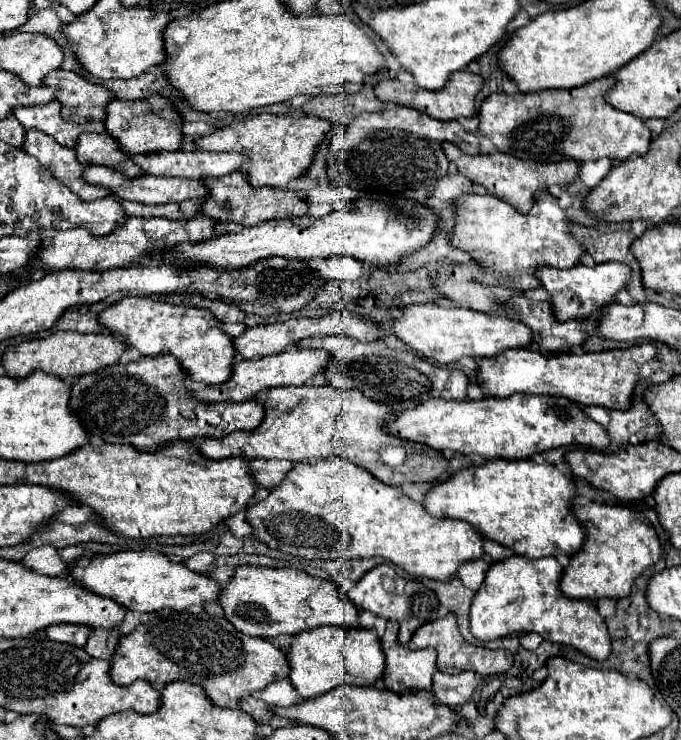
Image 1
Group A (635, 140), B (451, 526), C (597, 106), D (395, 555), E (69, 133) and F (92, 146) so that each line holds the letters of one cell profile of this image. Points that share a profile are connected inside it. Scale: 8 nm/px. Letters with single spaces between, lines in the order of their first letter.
A C
B D
E
F

